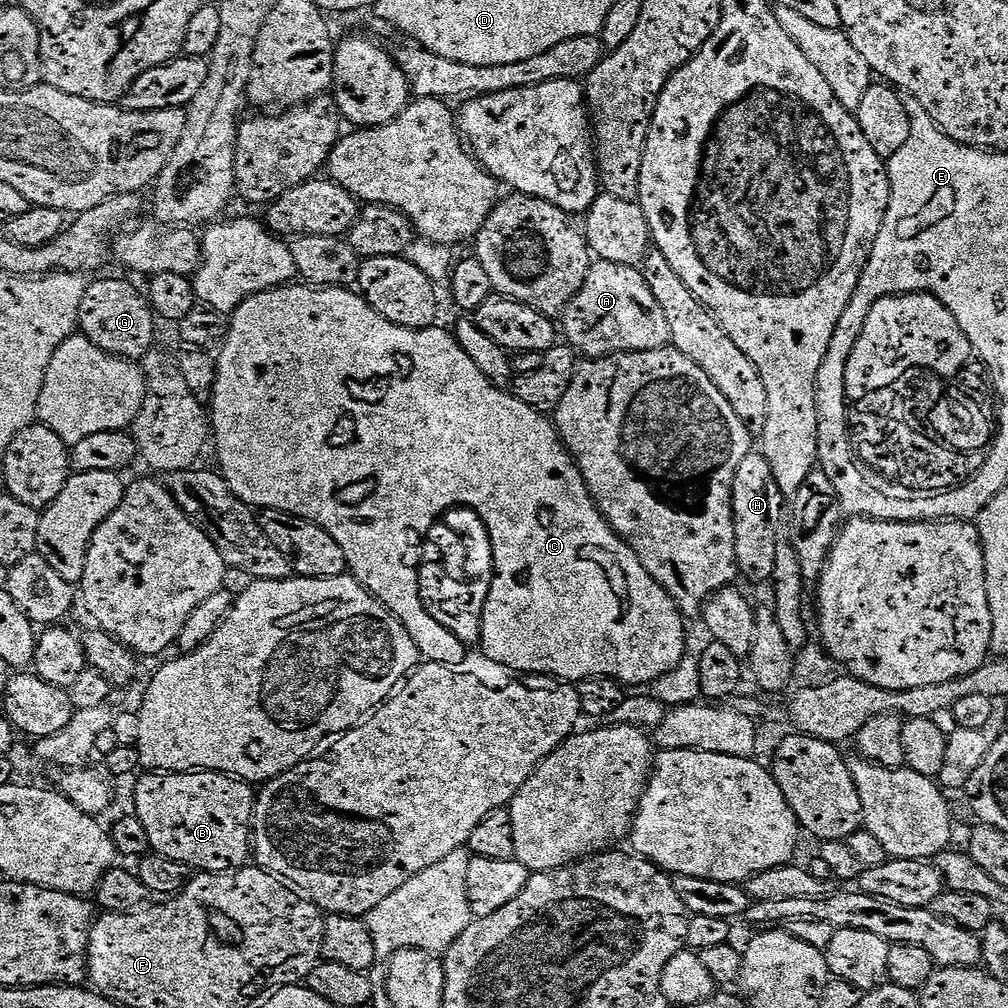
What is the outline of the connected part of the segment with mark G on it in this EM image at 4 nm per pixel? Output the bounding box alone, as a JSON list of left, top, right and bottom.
[79,280,158,361]

